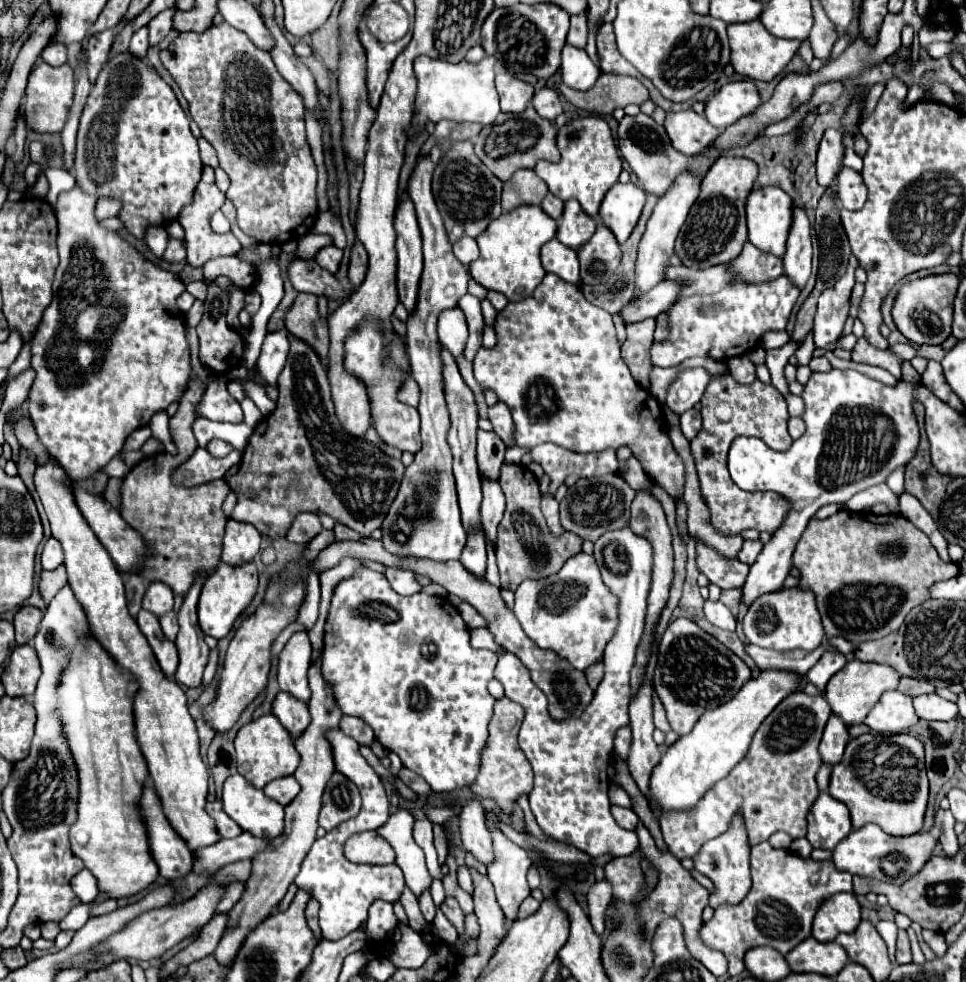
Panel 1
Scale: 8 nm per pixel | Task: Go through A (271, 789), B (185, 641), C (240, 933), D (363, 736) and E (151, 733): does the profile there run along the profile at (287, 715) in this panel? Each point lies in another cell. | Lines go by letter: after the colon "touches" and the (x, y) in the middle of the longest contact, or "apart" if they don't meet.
A: apart
B: apart
C: touches (307, 724)
D: apart
E: apart

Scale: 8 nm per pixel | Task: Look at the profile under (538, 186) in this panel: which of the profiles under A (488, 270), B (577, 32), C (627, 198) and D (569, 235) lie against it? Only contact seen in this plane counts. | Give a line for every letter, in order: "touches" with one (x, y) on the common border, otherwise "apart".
A: touches (520, 205)
B: apart
C: apart
D: apart

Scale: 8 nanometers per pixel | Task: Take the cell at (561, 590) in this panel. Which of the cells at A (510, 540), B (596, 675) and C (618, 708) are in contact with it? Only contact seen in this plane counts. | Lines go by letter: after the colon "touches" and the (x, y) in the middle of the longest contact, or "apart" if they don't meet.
A: touches (550, 575)
B: touches (593, 664)
C: touches (617, 599)

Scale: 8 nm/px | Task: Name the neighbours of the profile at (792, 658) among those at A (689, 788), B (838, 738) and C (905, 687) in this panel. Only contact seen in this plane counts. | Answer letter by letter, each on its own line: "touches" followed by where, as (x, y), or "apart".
A: touches (783, 669)
B: apart
C: apart

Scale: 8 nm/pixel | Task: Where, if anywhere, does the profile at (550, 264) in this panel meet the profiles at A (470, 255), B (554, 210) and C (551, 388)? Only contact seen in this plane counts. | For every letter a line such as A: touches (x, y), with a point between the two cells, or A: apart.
A: apart
B: apart
C: touches (562, 278)

